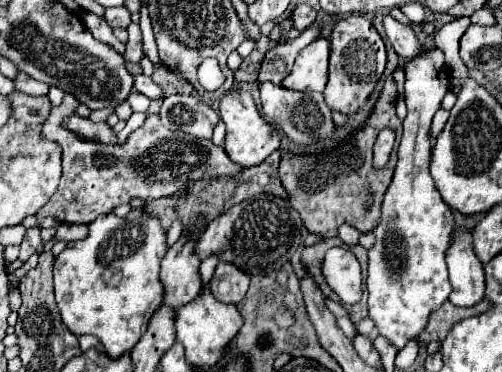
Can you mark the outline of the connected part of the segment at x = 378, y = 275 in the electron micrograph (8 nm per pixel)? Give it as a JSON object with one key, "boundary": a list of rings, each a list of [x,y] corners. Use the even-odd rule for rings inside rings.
{"boundary":[[[432,49],[406,63],[406,107],[404,135],[398,149],[394,179],[384,195],[382,221],[374,229],[376,245],[368,251],[368,307],[380,335],[402,349],[412,337],[420,335],[432,311],[448,299],[446,251],[454,233],[454,215],[444,205],[434,179],[430,177],[430,123],[440,109],[440,101],[450,89],[450,75],[440,49]]]}

